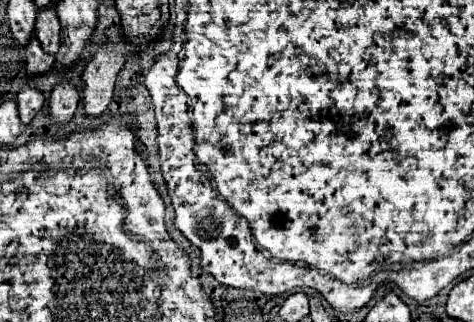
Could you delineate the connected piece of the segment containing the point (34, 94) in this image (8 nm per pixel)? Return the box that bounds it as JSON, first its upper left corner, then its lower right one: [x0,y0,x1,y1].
[16,84,44,126]

